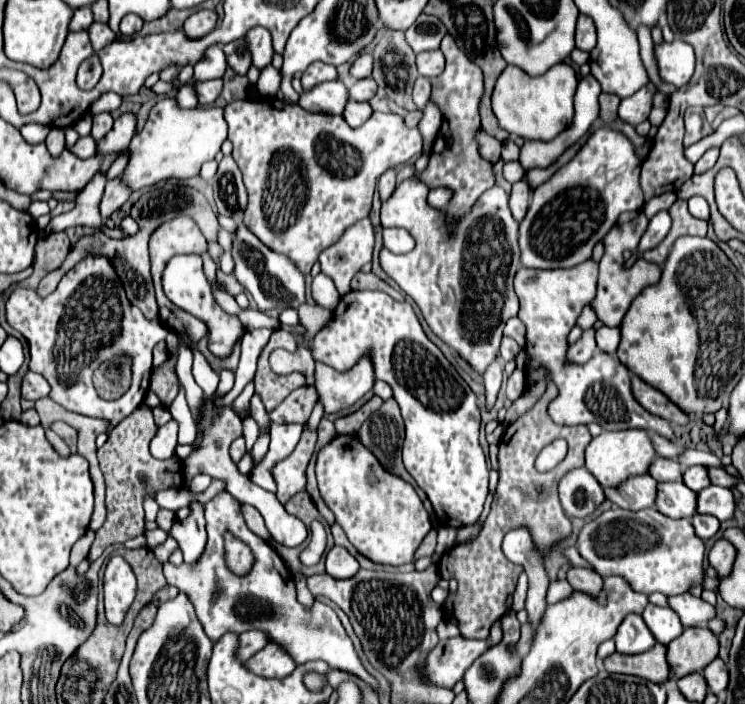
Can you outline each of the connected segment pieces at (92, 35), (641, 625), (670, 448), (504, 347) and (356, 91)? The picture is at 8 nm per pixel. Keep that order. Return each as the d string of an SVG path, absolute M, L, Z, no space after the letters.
M93 23L93 25L89 25L87 33L89 33L89 39L91 39L91 45L93 45L95 53L117 39L117 35L109 29L107 23Z
M629 613L623 619L623 623L619 625L619 629L617 629L613 639L615 639L617 651L627 653L627 655L647 651L657 643L655 637L651 637L651 631L647 629L647 625L641 619L641 615L635 615L635 613Z
M649 433L651 435L651 443L655 447L655 453L659 453L659 457L667 457L667 459L677 459L677 455L681 455L685 451L685 447L667 441L663 437L659 437L657 433Z
M503 337L503 341L501 341L501 357L505 361L511 361L511 359L515 359L515 353L519 353L519 345L511 337Z
M371 77L353 81L347 89L349 99L353 99L353 101L369 101L375 95L375 91L377 91L377 85L375 85L375 81L371 81Z

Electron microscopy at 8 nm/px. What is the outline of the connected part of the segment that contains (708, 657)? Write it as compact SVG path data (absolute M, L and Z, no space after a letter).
M689 627L677 639L667 645L667 660L672 676L684 677L690 673L701 673L719 651L717 635L707 627Z

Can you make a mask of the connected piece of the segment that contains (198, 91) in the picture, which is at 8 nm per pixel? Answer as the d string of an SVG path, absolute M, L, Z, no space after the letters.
M211 79L211 81L195 83L195 95L197 95L199 105L211 105L219 97L221 87L223 87L221 79Z

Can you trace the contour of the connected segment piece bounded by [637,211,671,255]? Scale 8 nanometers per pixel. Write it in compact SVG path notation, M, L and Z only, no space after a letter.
M659 211L659 213L649 221L649 227L647 227L647 231L645 231L645 235L643 235L643 239L641 239L639 247L637 247L639 255L643 255L643 251L659 245L669 229L671 229L671 217L669 217L669 213L667 213L667 211Z

